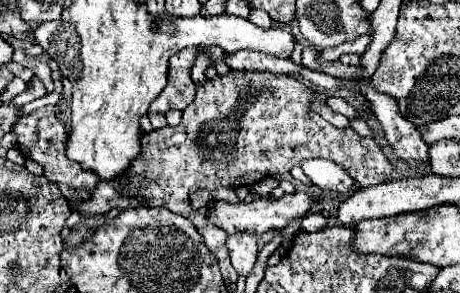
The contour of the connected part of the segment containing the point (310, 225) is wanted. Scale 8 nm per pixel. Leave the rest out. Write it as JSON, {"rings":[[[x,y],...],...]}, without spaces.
{"rings":[[[312,211],[302,219],[302,229],[304,231],[320,231],[326,227],[326,217],[320,211]]]}

